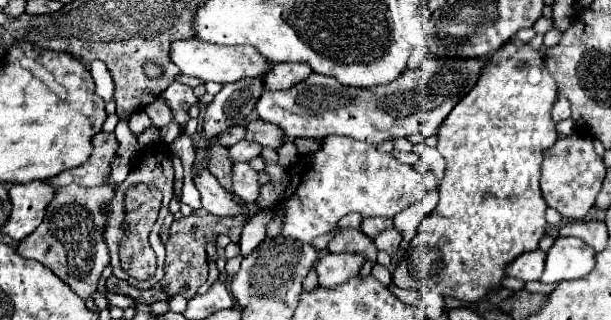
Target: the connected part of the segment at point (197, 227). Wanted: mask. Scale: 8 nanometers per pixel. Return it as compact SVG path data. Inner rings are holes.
M193 211L193 215L183 217L181 221L175 221L171 225L171 239L167 241L165 249L167 249L167 267L165 267L165 277L163 281L159 281L153 289L149 291L139 291L135 287L129 287L127 281L121 281L117 277L109 277L107 279L107 289L111 293L119 293L119 295L127 295L139 303L155 303L161 299L167 299L175 293L181 293L183 297L191 299L195 297L197 289L207 281L207 253L205 253L205 243L211 239L217 239L217 235L229 235L233 243L239 243L241 231L243 231L243 221L245 217L217 217L211 215L207 211Z

